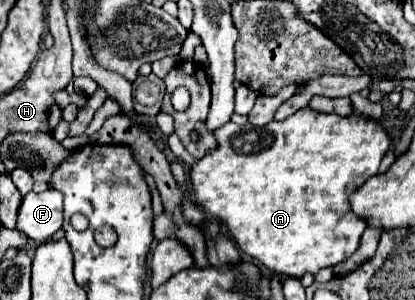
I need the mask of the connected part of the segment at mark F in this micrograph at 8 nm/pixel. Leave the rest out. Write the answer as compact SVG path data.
M49 188L41 194L29 192L17 216L17 230L43 244L63 226L63 194Z

